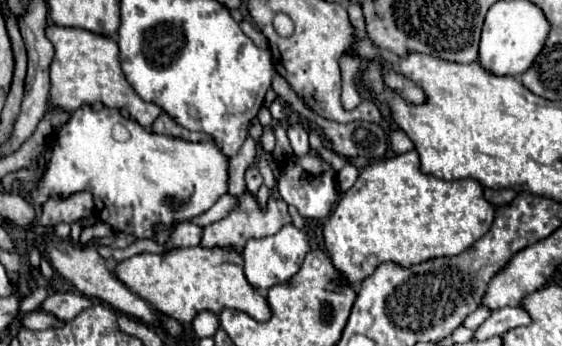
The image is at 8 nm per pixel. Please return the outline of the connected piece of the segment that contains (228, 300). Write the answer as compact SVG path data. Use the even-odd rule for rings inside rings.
M183 247L167 251L165 255L141 253L131 259L117 263L115 275L141 299L145 299L155 311L175 317L179 323L191 323L201 311L211 311L215 315L221 309L237 309L249 313L257 321L267 321L271 317L269 303L243 273L243 255L237 247Z

